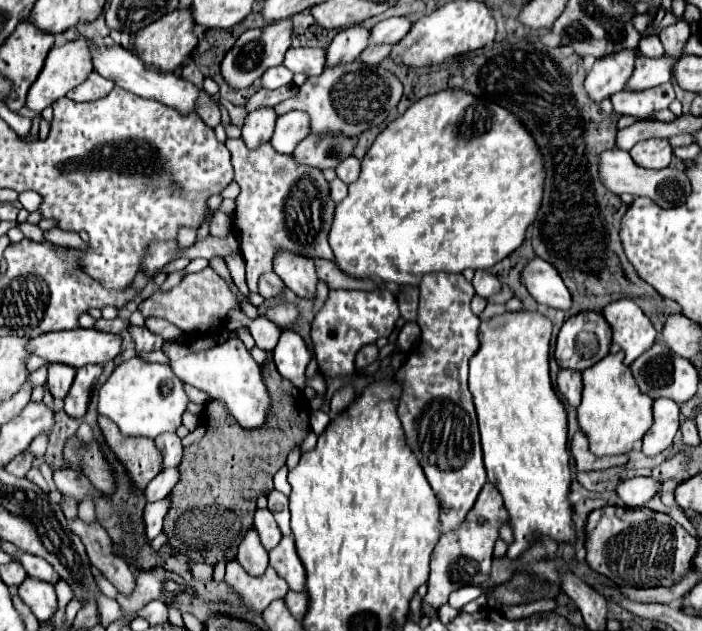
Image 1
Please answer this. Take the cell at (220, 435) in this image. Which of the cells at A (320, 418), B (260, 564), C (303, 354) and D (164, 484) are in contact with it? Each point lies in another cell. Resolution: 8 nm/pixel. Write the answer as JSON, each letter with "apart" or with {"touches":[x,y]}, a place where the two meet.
{"A":{"touches":[309,420]},"B":{"touches":[241,541]},"C":{"touches":[283,376]},"D":{"touches":[177,481]}}

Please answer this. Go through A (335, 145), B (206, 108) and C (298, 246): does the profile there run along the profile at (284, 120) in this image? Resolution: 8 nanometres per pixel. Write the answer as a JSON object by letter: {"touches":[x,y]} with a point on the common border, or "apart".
{"A":{"touches":[300,142]},"B":"apart","C":{"touches":[278,150]}}

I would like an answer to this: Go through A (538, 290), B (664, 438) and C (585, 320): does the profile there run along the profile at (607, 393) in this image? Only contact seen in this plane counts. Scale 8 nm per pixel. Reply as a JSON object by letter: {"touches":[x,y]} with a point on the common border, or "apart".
{"A":"apart","B":{"touches":[652,420]},"C":{"touches":[595,363]}}

